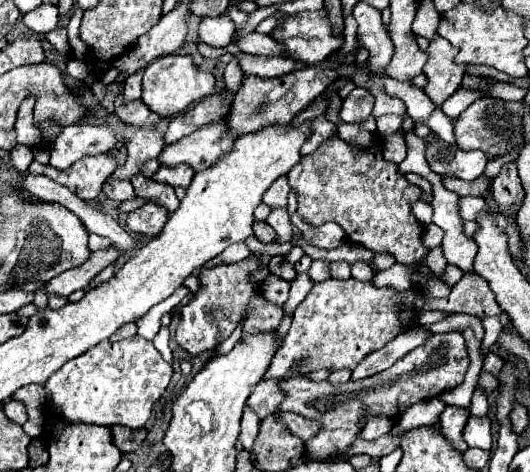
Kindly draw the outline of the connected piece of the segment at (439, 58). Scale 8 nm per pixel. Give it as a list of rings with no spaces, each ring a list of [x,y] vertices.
[[[443,37],[431,41],[427,49],[427,63],[423,67],[427,85],[423,87],[423,91],[427,97],[431,97],[437,109],[461,87],[467,65],[457,65],[455,55],[457,49],[449,45],[449,41],[445,41]]]

